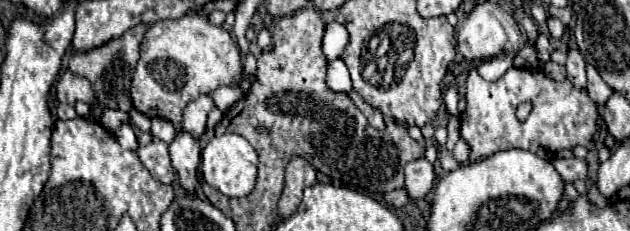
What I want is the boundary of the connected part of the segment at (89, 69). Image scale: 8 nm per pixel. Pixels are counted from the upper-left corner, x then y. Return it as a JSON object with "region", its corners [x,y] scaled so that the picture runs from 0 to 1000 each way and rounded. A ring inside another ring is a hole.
{"region":[[[219,108],[213,126],[203,126],[194,160],[168,177],[159,203],[149,203],[143,221],[117,221],[114,255],[111,255],[111,307],[121,325],[137,333],[149,394],[156,403],[156,437],[175,472],[190,472],[190,481],[206,481],[210,446],[203,420],[203,385],[206,385],[206,342],[210,342],[210,307],[216,290],[216,264],[222,247],[222,177],[229,160],[229,143],[235,134],[235,108]]]}

